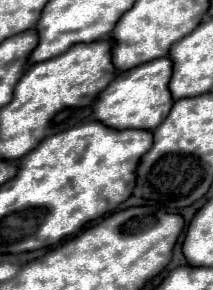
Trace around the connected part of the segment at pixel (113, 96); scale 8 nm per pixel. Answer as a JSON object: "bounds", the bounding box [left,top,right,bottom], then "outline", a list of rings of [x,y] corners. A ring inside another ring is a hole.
{"bounds":[94,56,172,130],"outline":[[[168,56],[156,58],[148,64],[140,64],[128,72],[120,72],[114,82],[108,84],[104,92],[100,92],[100,100],[96,100],[94,118],[110,128],[146,128],[156,130],[156,124],[168,116],[168,108],[172,108],[172,92],[168,92],[168,80],[172,78],[172,60]]]}

